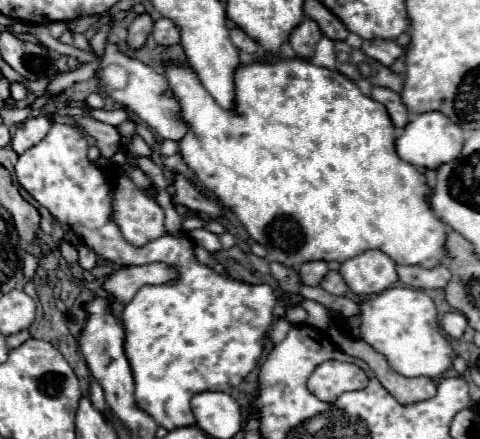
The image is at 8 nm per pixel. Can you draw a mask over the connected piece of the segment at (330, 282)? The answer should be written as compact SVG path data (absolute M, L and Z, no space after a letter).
M328 271L328 275L322 279L320 287L332 295L344 295L348 293L348 287L346 283L342 281L342 275L338 271Z

